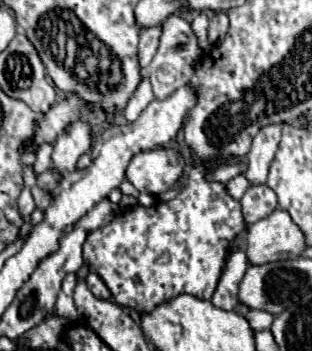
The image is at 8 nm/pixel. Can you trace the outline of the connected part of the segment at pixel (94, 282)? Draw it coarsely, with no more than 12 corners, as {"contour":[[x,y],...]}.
{"contour":[[90,272],[86,278],[88,288],[96,298],[110,300],[108,286],[100,274]]}

